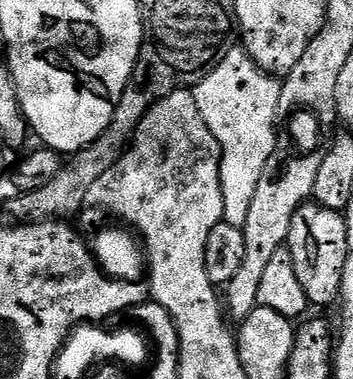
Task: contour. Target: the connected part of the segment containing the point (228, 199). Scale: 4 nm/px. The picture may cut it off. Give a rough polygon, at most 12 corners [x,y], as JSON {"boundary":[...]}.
{"boundary":[[242,48],[194,87],[243,227],[276,147],[280,82]]}

